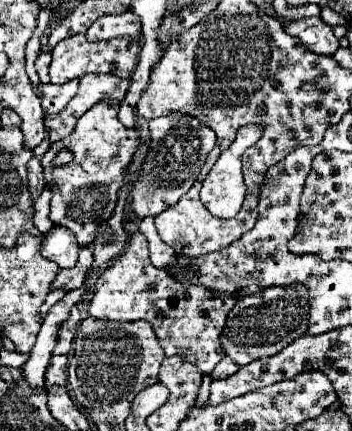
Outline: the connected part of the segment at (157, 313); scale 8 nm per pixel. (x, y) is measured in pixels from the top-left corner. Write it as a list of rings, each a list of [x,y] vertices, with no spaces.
[[[136,231],[126,251],[118,259],[114,259],[112,265],[98,277],[90,301],[90,315],[108,321],[144,319],[152,325],[166,351],[166,357],[184,357],[186,361],[194,363],[204,375],[210,375],[218,361],[226,355],[220,345],[220,333],[234,303],[236,299],[230,295],[210,297],[210,293],[202,289],[202,285],[180,285],[180,281],[174,281],[170,273],[150,265],[146,237]]]

